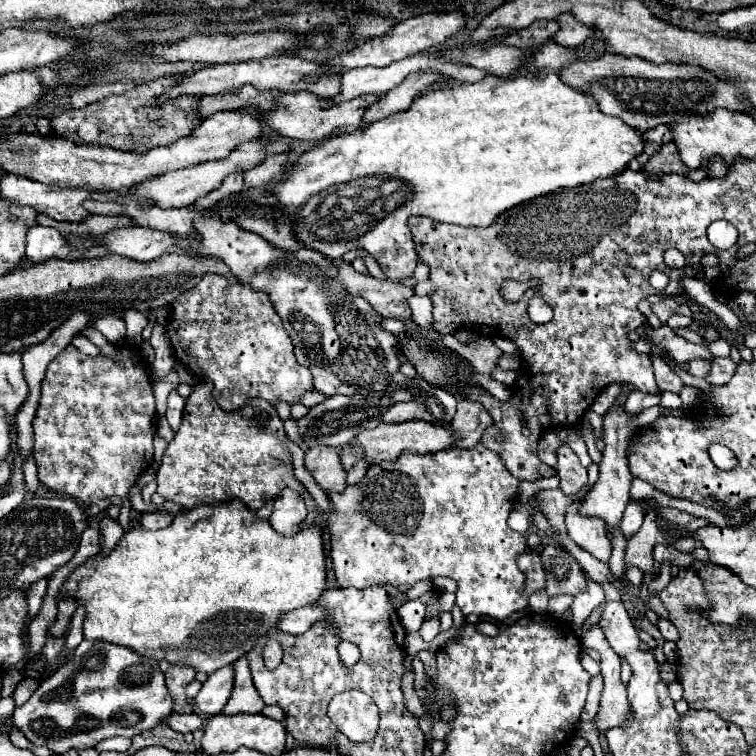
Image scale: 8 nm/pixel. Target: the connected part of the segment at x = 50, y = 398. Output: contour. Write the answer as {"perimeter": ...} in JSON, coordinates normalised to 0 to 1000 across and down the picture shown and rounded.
{"perimeter":[[[89,458],[62,487],[54,505],[54,529],[44,553],[44,606],[52,619],[52,635],[57,643],[89,653],[115,669],[134,659],[157,656],[163,672],[157,677],[157,693],[171,701],[173,664],[168,659],[179,635],[202,614],[202,577],[205,577],[205,526],[200,516],[200,500],[192,474],[179,460],[157,463],[160,481],[131,471],[120,474],[107,468],[99,458]]]}

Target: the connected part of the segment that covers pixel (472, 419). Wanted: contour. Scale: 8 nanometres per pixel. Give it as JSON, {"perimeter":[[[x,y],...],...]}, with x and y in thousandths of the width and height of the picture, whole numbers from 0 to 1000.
{"perimeter":[[[612,524],[604,529],[604,556],[597,556],[597,566],[610,571],[610,587],[604,587],[604,593],[623,595],[634,587],[639,569],[649,561],[649,550],[636,534],[628,534]]]}

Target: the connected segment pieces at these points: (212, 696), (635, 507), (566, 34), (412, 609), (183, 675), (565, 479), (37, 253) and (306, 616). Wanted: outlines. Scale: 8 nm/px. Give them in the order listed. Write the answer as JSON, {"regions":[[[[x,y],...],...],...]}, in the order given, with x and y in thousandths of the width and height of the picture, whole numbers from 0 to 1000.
{"regions":[[[[308,881],[290,884],[287,889],[276,892],[276,897],[269,902],[269,910],[258,923],[258,931],[271,947],[284,947],[300,931],[306,913],[308,913]]],[[[835,661],[825,676],[820,698],[828,712],[844,704],[852,689],[853,680],[848,667],[848,663]]],[[[742,19],[737,24],[737,32],[739,32],[739,42],[737,42],[737,48],[731,48],[731,56],[739,61],[766,63],[779,48],[784,48],[784,37],[771,34],[753,19]]],[[[541,794],[525,807],[525,812],[538,836],[552,836],[562,820],[562,799],[554,794]]],[[[226,881],[224,889],[218,892],[218,902],[229,921],[234,942],[255,942],[255,931],[250,931],[245,921],[245,907],[253,899],[258,899],[258,886],[250,881]]],[[[750,587],[747,593],[739,595],[737,606],[739,611],[734,616],[734,627],[742,635],[742,648],[750,656],[758,656],[776,640],[776,622],[769,616],[769,611],[763,608],[763,601]]],[[[44,299],[36,307],[36,341],[41,347],[49,344],[65,344],[65,341],[86,341],[99,344],[104,339],[94,336],[94,331],[86,325],[86,317],[81,315],[81,307],[75,302],[65,299]]],[[[406,802],[406,804],[393,804],[385,810],[377,810],[369,820],[366,820],[366,831],[382,839],[401,839],[409,825],[414,825],[417,820],[422,820],[427,815],[427,807],[422,802]]]]}

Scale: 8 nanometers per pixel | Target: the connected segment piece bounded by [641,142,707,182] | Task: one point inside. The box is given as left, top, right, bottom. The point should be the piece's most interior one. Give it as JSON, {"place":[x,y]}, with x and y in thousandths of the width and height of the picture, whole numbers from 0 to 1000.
{"place":[881,213]}

